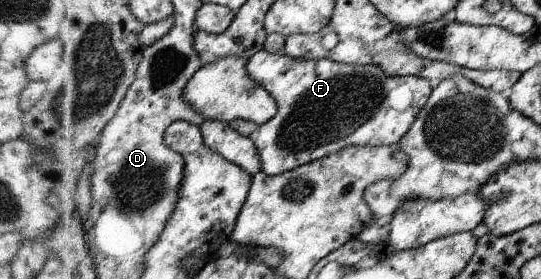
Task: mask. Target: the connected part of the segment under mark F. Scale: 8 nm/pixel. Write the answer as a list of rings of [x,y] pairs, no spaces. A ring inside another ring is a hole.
[[[266,48],[248,59],[247,70],[261,86],[265,86],[277,99],[279,112],[273,120],[258,124],[251,120],[229,122],[239,134],[253,138],[259,148],[263,168],[271,176],[289,173],[320,158],[337,154],[347,146],[381,146],[398,144],[409,132],[426,102],[434,92],[433,84],[411,75],[391,77],[381,67],[351,65],[329,59],[299,60],[284,52],[273,54]]]

